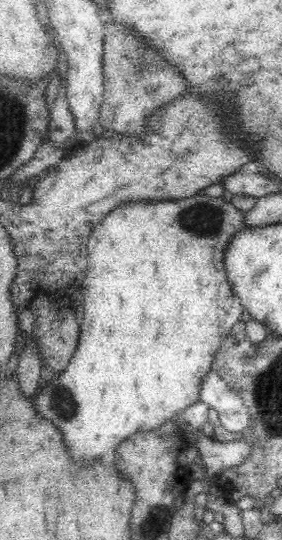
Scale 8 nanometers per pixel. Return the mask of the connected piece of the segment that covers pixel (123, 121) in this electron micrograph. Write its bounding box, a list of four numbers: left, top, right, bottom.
[99,18,186,138]

